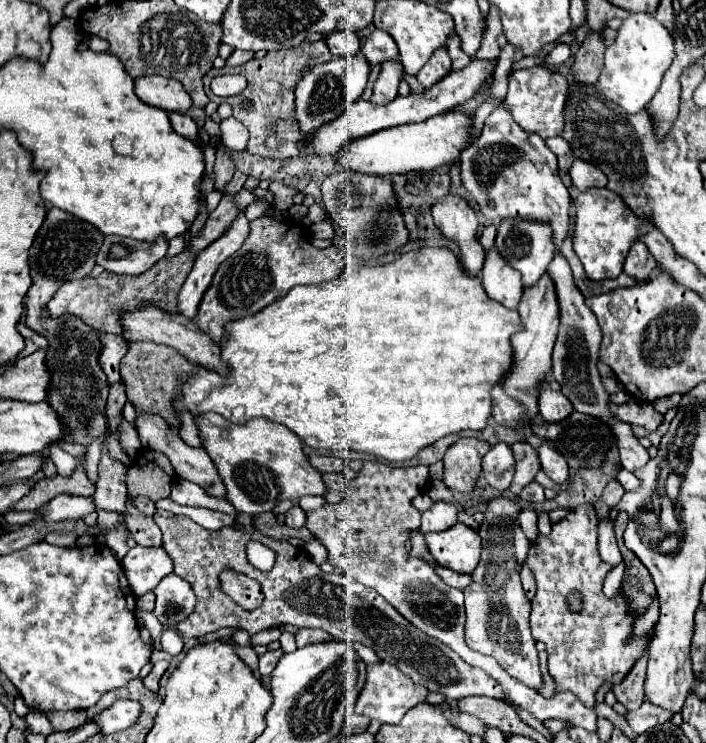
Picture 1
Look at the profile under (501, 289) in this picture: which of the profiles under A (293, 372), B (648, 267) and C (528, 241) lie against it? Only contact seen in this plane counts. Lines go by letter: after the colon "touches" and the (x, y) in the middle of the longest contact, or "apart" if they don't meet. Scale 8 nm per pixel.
A: touches (493, 298)
B: apart
C: touches (510, 266)

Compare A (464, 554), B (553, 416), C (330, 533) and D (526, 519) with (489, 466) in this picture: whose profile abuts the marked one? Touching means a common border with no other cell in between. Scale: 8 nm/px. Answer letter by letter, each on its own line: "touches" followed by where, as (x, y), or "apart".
A: apart
B: apart
C: apart
D: apart

